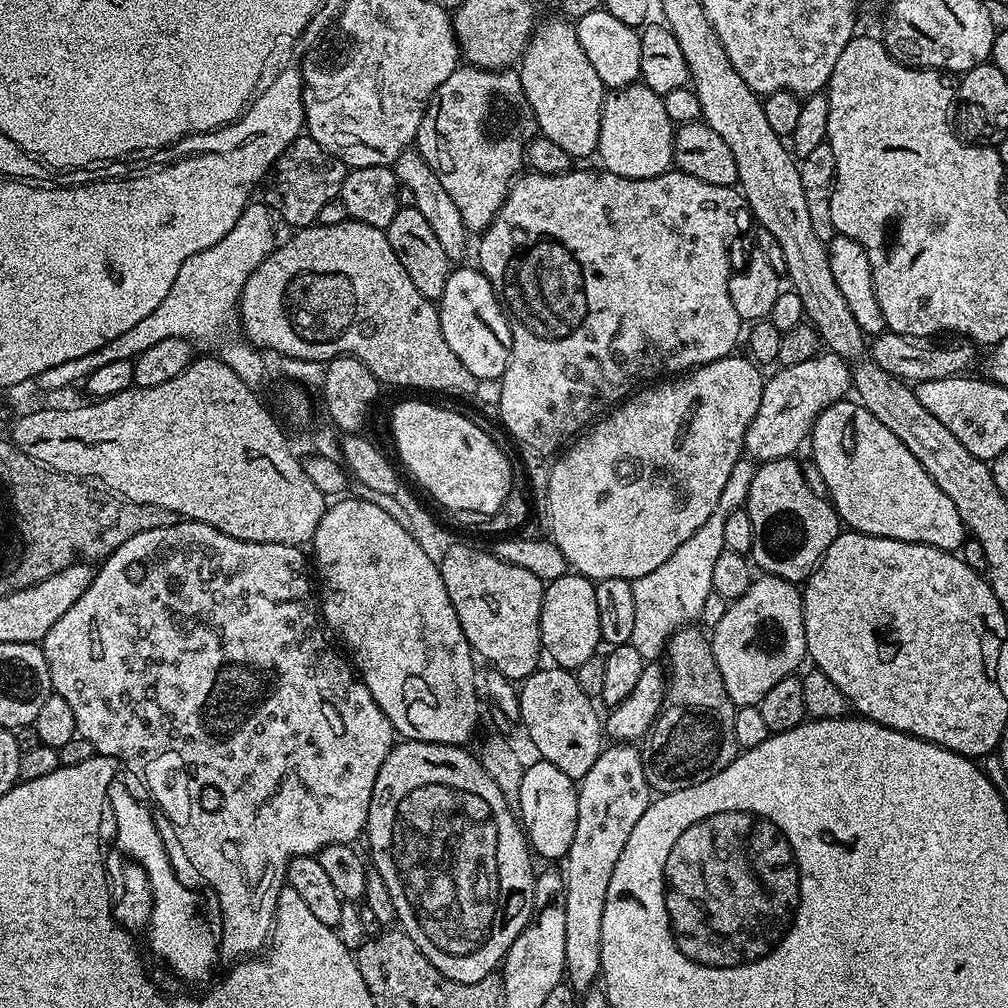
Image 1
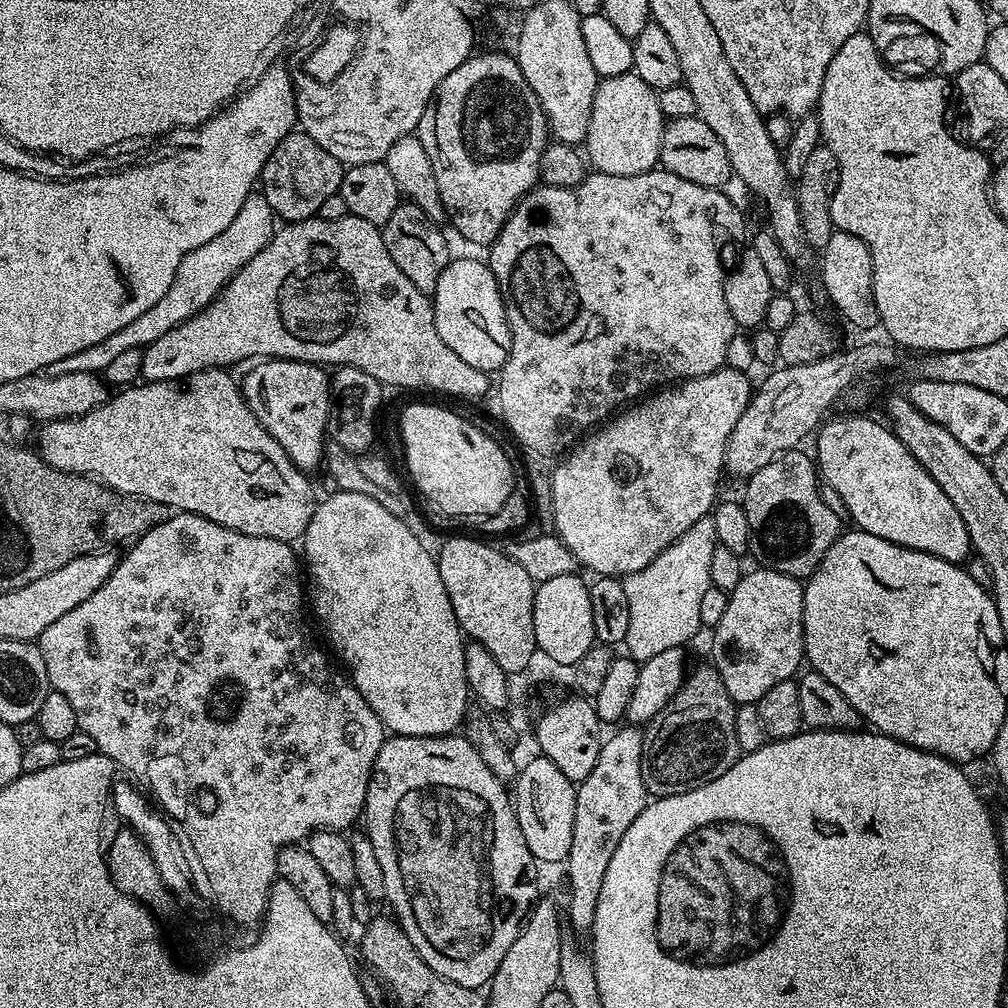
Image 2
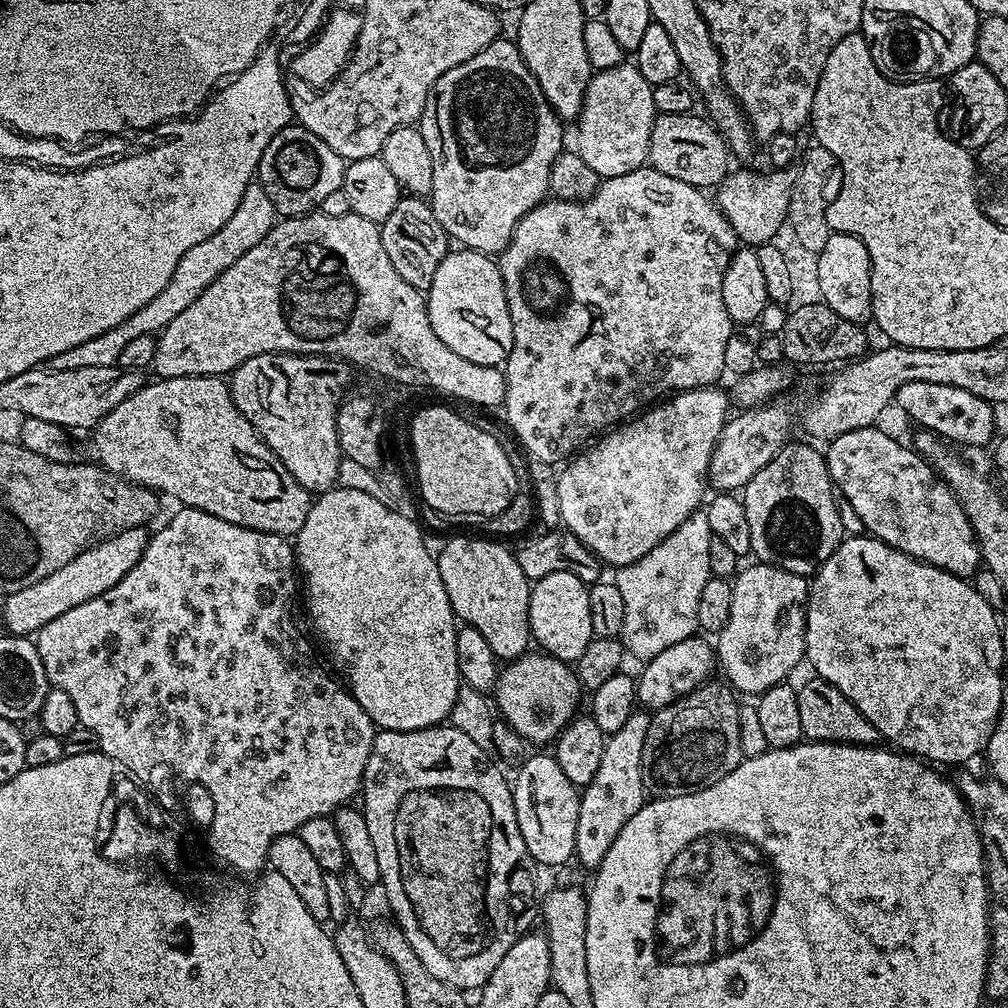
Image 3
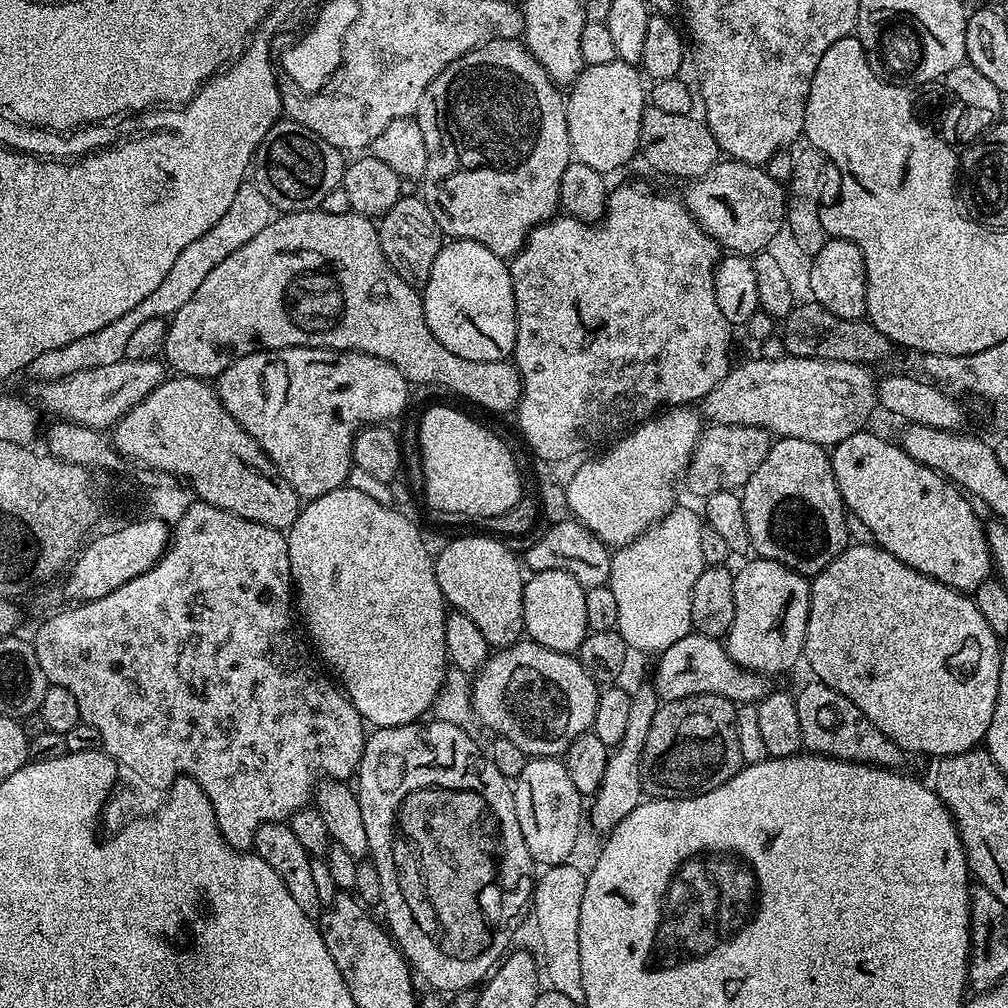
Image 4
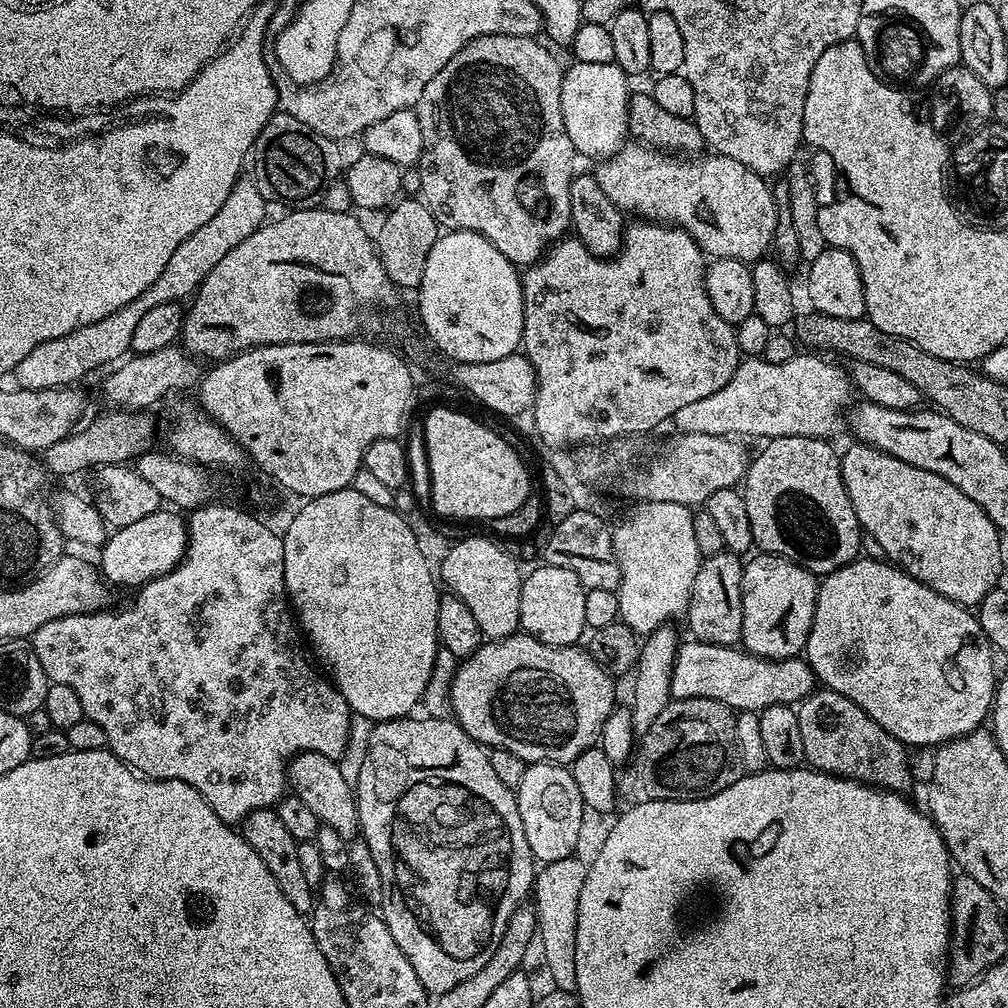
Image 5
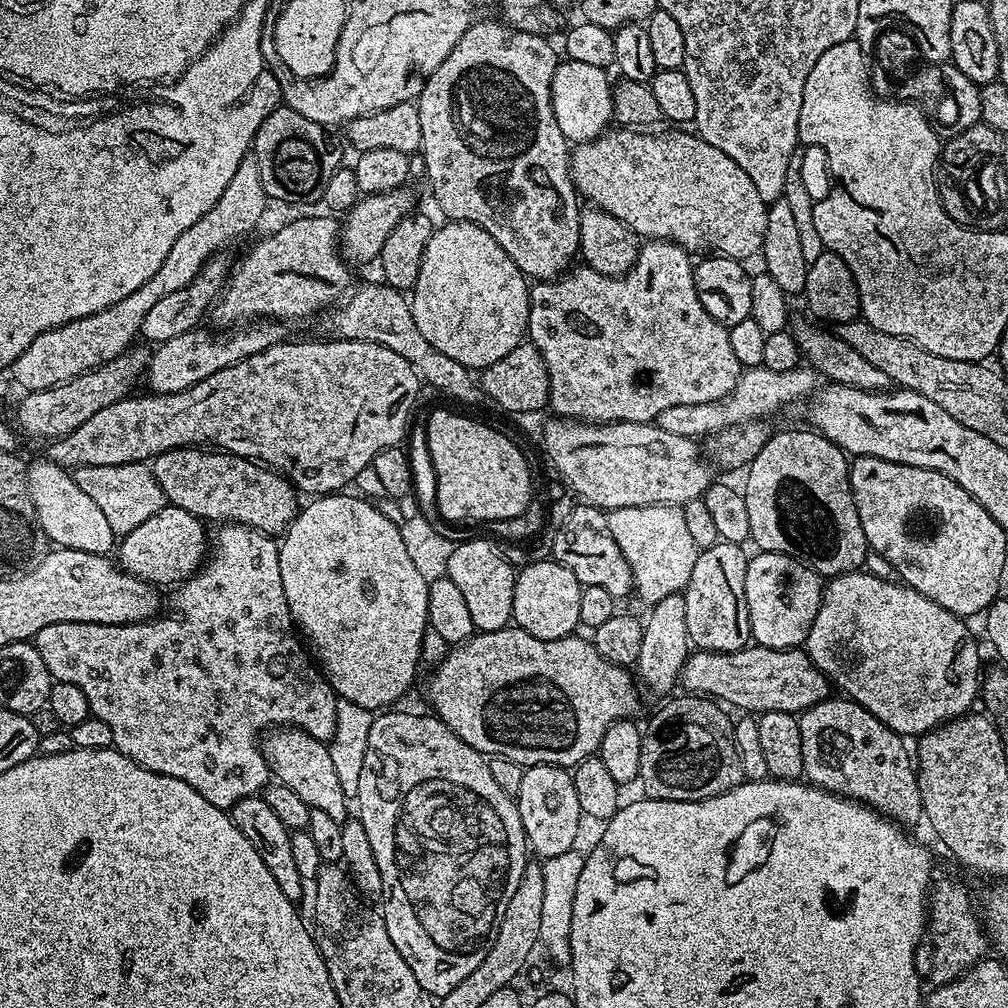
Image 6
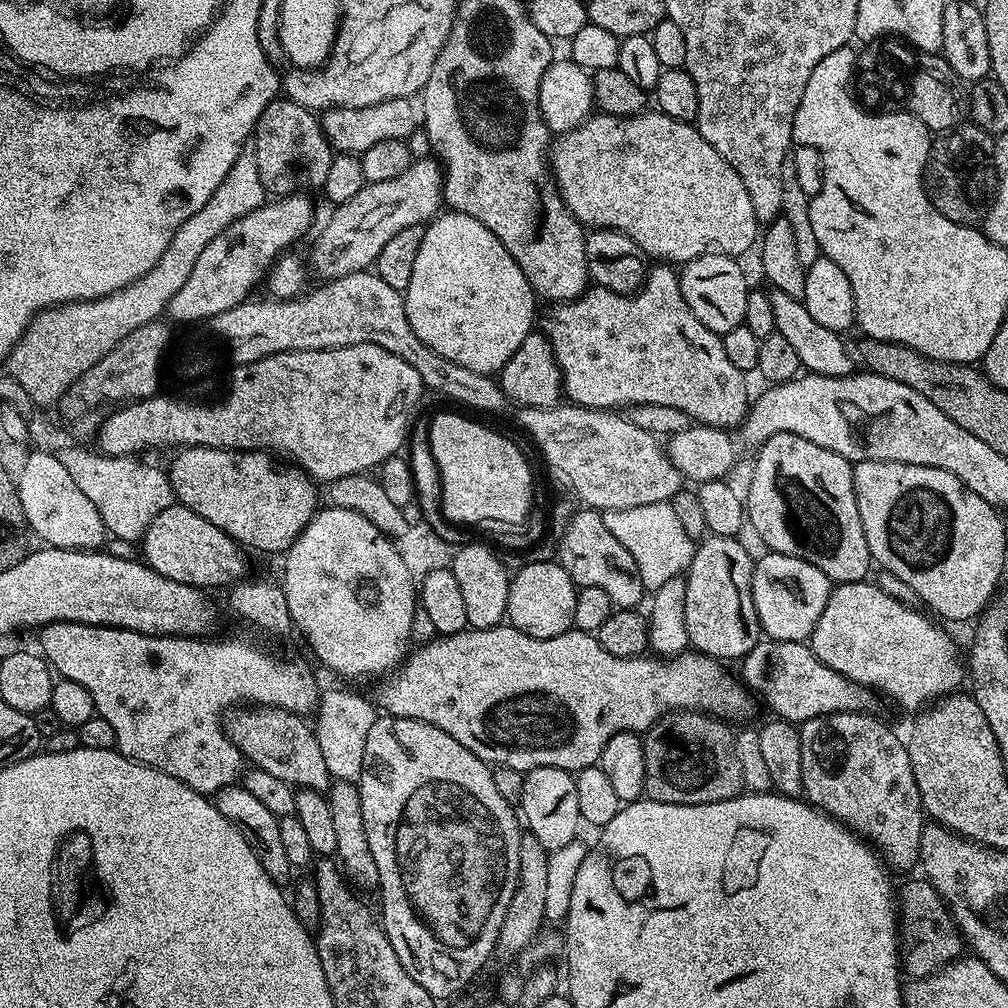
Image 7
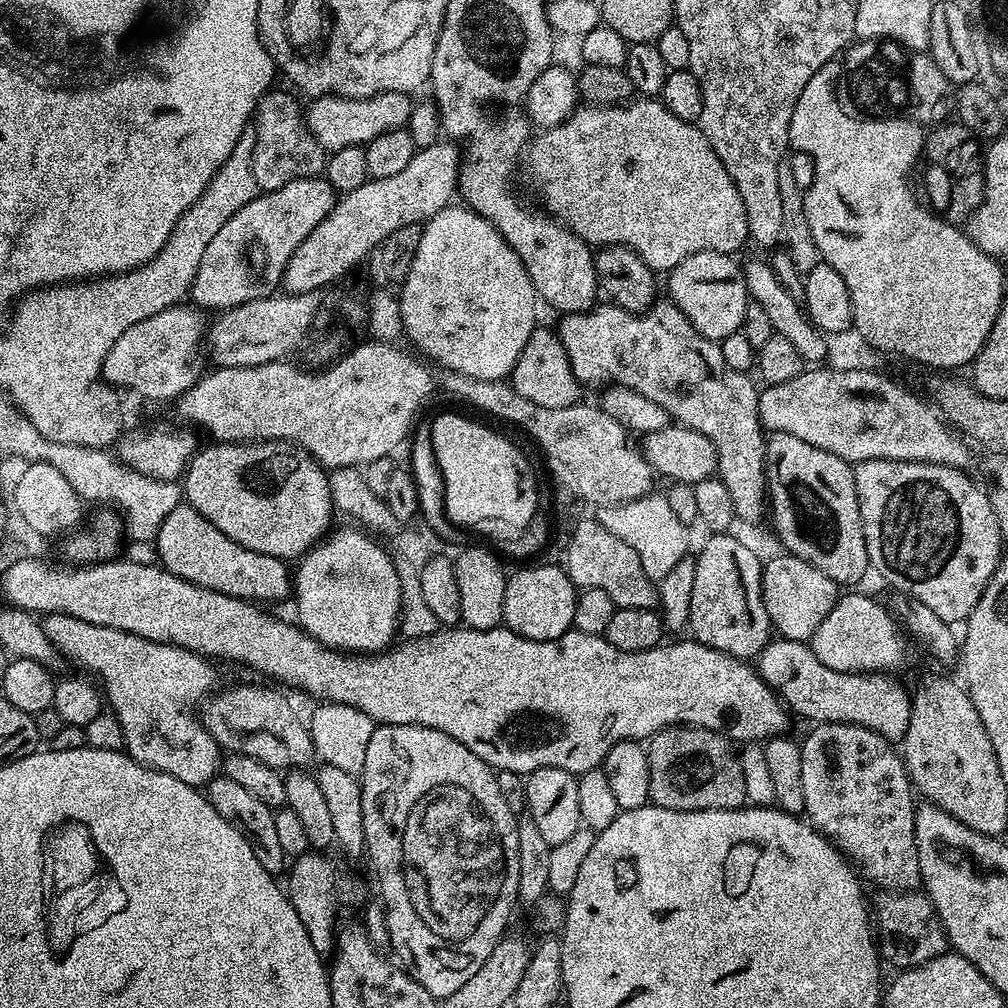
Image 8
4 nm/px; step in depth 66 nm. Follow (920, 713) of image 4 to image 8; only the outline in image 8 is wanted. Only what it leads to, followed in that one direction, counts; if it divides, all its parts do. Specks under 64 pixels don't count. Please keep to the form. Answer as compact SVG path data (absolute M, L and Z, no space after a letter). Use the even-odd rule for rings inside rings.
M852 590L849 596L841 595L835 606L822 618L822 626L812 636L810 646L830 670L839 672L886 672L891 673L904 660L908 652L905 633L895 615L876 600Z

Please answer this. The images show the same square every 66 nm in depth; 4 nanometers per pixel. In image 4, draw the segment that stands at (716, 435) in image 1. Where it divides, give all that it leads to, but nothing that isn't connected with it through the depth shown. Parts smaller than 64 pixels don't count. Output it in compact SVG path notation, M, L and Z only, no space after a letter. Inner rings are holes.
M672 406L621 435L613 448L605 447L601 456L586 461L566 480L569 513L612 550L619 550L643 536L653 524L677 507L676 483L679 480L681 483L692 462L696 444L702 435L700 424L702 425L702 416L695 407Z

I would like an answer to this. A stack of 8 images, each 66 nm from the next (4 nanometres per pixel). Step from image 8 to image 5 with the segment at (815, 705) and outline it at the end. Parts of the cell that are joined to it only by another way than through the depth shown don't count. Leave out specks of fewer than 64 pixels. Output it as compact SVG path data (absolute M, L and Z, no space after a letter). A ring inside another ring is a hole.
M692 638L681 643L674 658L674 670L670 674L670 690L672 699L685 700L686 698L714 698L736 712L758 712L775 704L799 705L801 700L812 695L818 681L808 665L807 659L793 658L791 660L767 660L755 656L753 652L745 652L743 647L727 644L707 644Z

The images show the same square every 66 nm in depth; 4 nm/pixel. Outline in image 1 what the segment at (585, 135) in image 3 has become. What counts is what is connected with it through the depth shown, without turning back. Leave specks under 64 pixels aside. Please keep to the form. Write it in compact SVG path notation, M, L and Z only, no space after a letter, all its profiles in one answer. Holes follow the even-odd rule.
M642 82L609 91L602 106L602 126L596 152L605 169L626 178L654 178L673 167L674 125L666 114L664 97Z

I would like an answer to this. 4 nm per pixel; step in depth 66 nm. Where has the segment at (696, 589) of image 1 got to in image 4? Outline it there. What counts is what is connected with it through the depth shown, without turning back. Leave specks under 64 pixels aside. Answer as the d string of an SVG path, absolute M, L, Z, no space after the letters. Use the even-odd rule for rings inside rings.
M677 506L653 524L643 536L631 544L611 553L611 568L607 588L614 594L618 606L618 622L615 631L622 634L629 649L636 652L664 652L674 642L686 638L694 630L692 626L692 591L694 582L706 567L702 558L702 530L706 527L701 513L692 508Z

